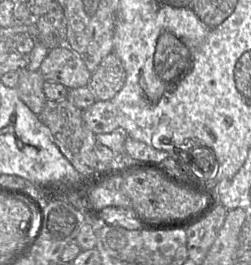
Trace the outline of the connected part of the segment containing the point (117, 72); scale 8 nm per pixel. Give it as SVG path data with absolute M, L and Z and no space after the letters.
M111 52L92 73L87 85L96 100L110 101L125 83L126 72L118 56Z

